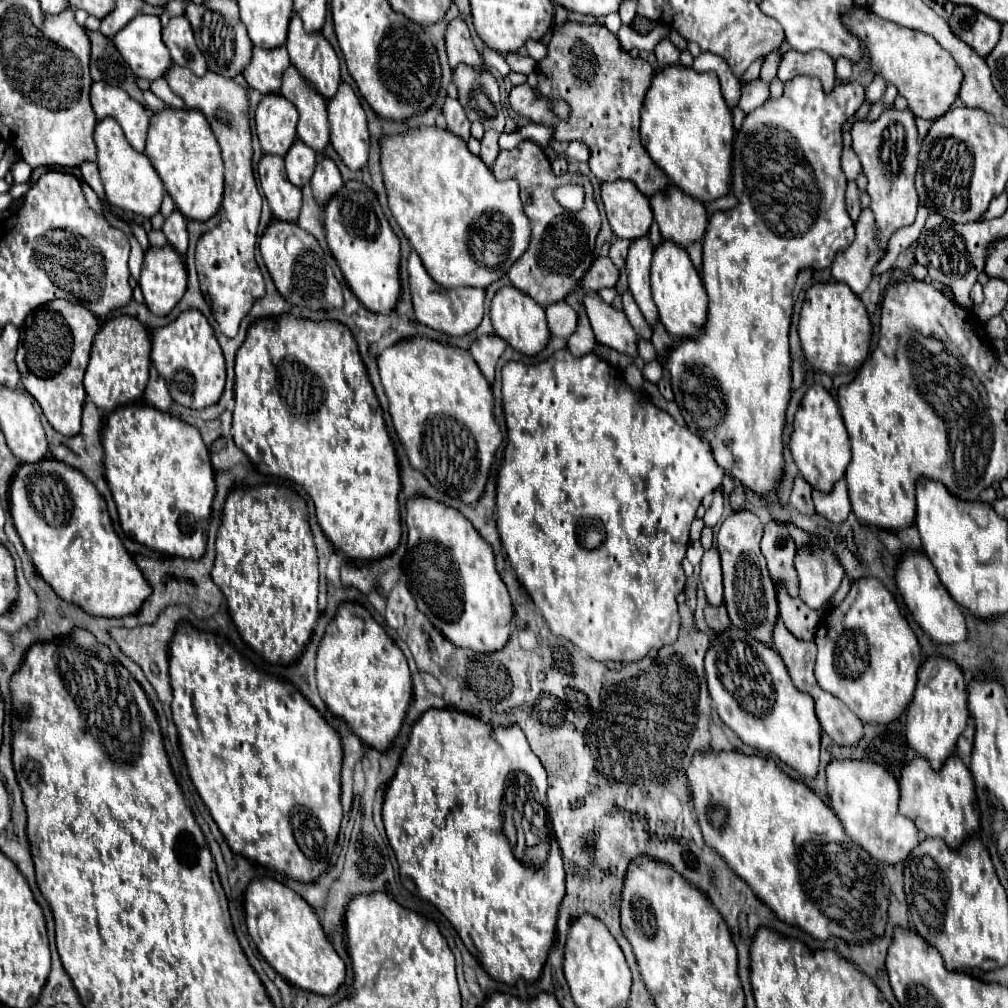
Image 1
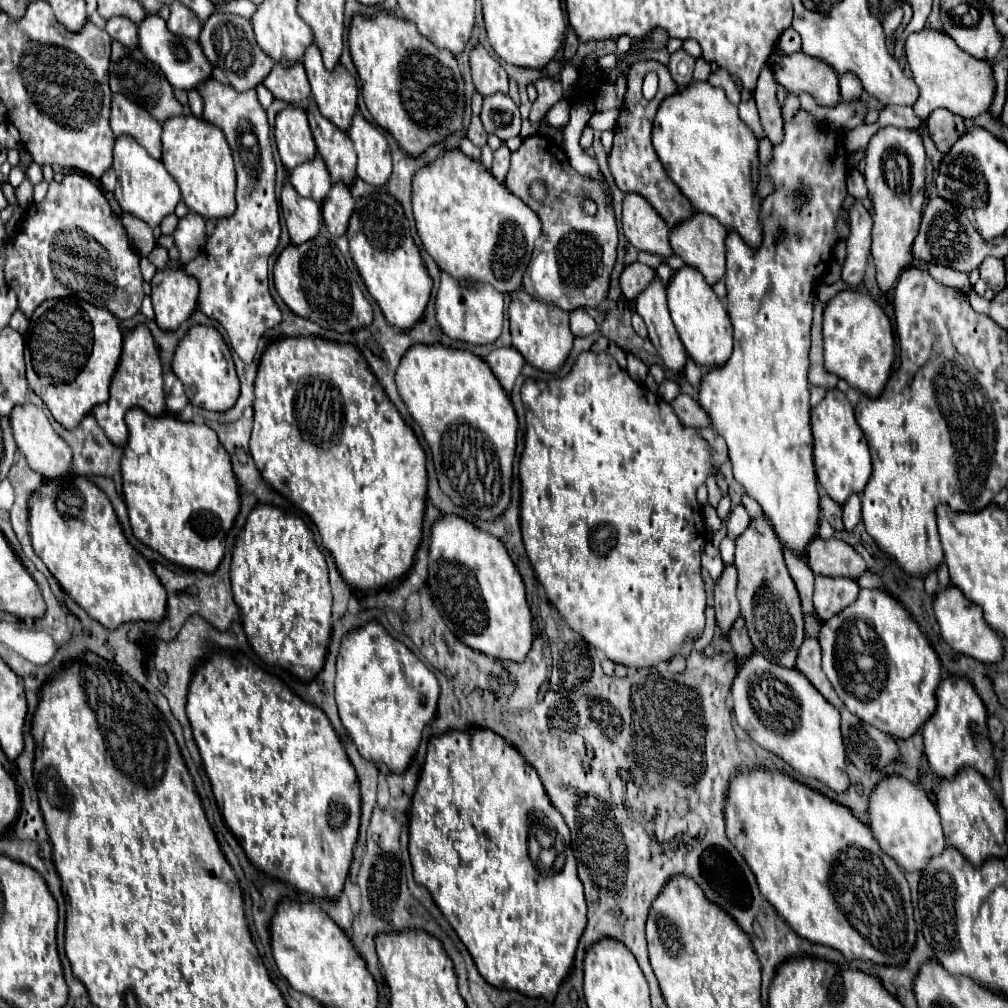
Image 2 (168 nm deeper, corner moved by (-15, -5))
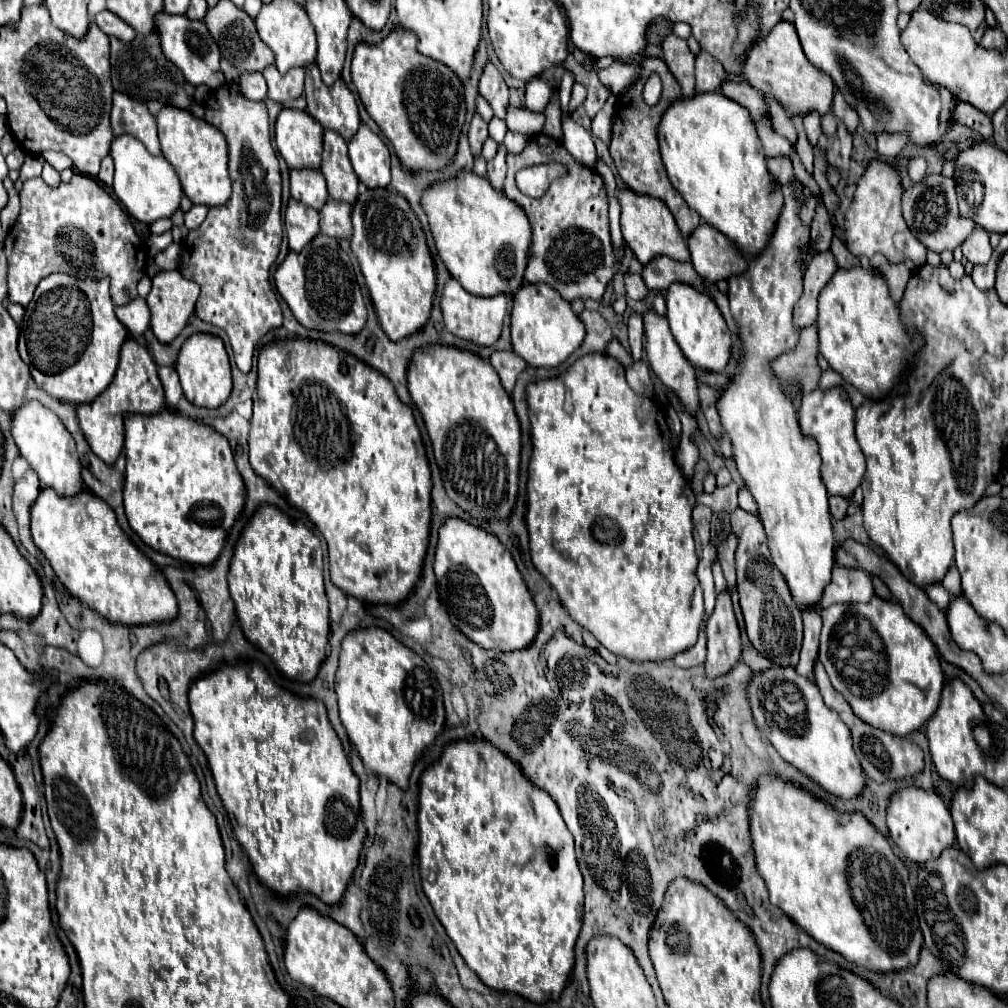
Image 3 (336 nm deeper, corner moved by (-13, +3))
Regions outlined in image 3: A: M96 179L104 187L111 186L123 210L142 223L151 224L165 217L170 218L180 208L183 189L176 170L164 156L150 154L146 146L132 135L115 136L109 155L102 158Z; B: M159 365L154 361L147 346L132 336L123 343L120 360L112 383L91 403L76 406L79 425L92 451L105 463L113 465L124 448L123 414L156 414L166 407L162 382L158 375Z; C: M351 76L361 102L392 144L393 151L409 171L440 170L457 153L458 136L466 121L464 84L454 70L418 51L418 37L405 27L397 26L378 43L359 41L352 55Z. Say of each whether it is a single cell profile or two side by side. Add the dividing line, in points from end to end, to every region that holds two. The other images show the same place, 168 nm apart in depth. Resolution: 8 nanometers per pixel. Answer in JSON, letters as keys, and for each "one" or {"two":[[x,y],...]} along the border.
{"A":{"two":[[109,153],[114,168],[111,185]]},"B":"one","C":"one"}

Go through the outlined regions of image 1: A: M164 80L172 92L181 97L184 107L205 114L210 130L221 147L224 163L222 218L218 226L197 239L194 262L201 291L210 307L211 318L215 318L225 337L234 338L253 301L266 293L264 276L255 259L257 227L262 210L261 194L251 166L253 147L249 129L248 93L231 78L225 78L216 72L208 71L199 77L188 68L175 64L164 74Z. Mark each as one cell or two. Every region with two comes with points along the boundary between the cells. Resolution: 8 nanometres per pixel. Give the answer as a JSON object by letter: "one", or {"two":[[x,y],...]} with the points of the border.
{"A":"one"}

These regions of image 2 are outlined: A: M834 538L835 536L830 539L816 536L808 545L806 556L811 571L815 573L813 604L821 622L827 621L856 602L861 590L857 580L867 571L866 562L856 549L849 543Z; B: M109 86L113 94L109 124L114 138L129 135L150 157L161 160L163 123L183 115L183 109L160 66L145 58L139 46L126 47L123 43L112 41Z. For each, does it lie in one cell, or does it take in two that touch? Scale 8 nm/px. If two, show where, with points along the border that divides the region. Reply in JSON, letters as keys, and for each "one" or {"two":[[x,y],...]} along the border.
{"A":{"two":[[815,575],[841,576],[856,580]]},"B":{"two":[[113,94],[123,94],[147,110],[162,124]]}}

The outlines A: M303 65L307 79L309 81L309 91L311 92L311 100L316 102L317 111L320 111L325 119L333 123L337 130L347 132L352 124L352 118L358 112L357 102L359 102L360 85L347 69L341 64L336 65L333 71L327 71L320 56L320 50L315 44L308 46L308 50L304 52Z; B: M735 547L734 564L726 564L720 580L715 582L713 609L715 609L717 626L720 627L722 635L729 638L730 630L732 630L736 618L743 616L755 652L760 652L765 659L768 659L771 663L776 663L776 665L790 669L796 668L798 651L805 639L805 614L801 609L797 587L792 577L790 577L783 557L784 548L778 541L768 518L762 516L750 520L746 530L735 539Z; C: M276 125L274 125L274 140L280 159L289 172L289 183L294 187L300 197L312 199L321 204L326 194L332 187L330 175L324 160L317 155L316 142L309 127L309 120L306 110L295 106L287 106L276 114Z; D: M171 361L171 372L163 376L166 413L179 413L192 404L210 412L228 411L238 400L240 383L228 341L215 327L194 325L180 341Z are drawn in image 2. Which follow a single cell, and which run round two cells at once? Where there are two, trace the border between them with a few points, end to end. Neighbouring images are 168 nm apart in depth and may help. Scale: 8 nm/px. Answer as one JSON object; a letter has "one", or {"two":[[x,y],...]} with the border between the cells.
{"A":"one","B":{"two":[[733,564],[736,568],[736,598],[741,615]]},"C":{"two":[[317,155],[311,160],[298,164],[289,172]]},"D":{"two":[[171,372],[181,382],[189,403]]}}

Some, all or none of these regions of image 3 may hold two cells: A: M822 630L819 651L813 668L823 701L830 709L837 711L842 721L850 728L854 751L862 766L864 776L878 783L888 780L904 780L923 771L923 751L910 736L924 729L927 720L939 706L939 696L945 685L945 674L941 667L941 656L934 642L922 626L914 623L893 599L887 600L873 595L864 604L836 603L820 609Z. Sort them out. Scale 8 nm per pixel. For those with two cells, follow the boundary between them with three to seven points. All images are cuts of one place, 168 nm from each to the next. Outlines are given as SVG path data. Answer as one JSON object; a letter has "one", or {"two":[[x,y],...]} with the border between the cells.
{"A":{"two":[[817,659],[830,683],[857,716],[891,734],[909,737]]}}

